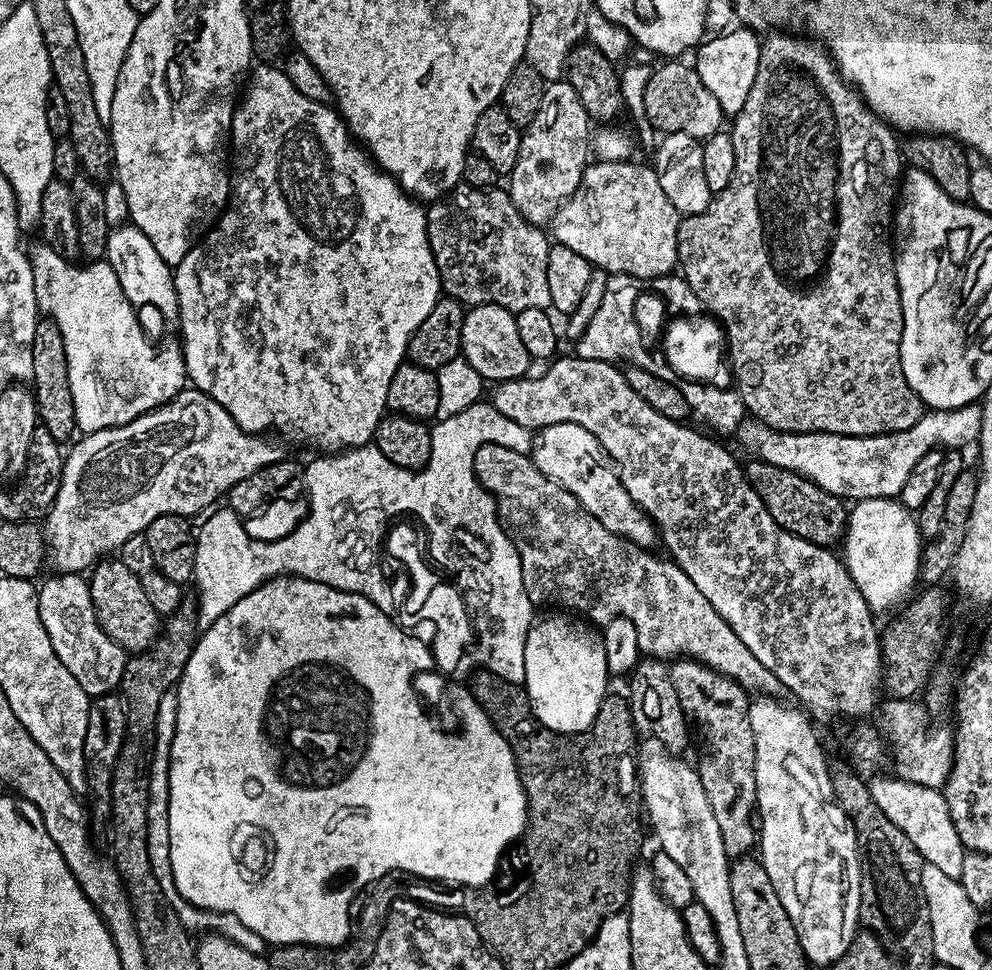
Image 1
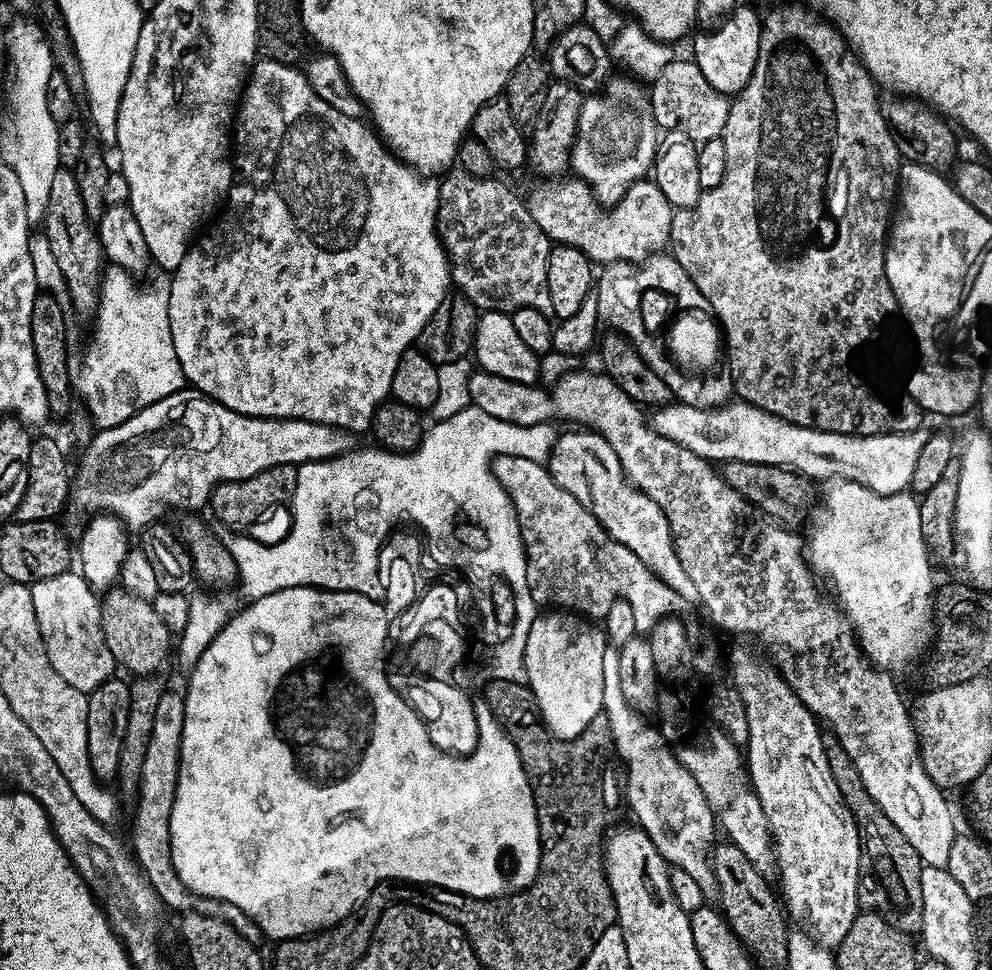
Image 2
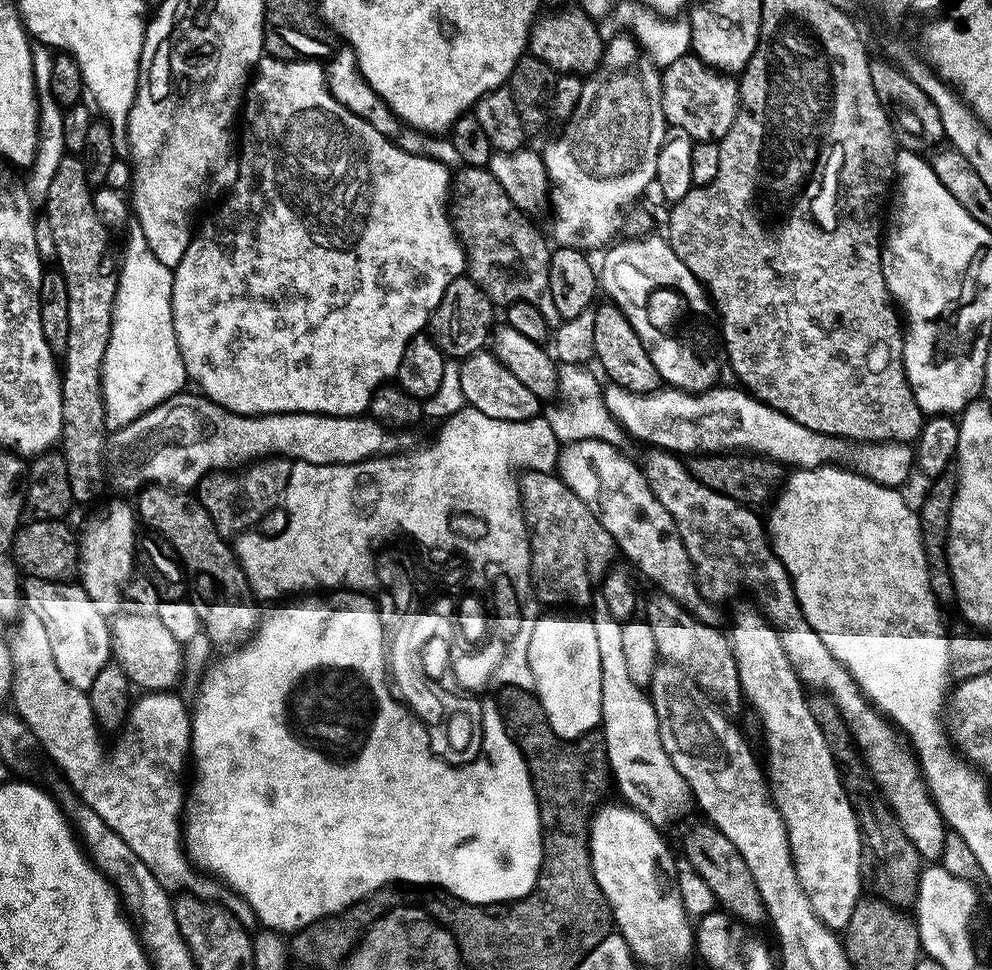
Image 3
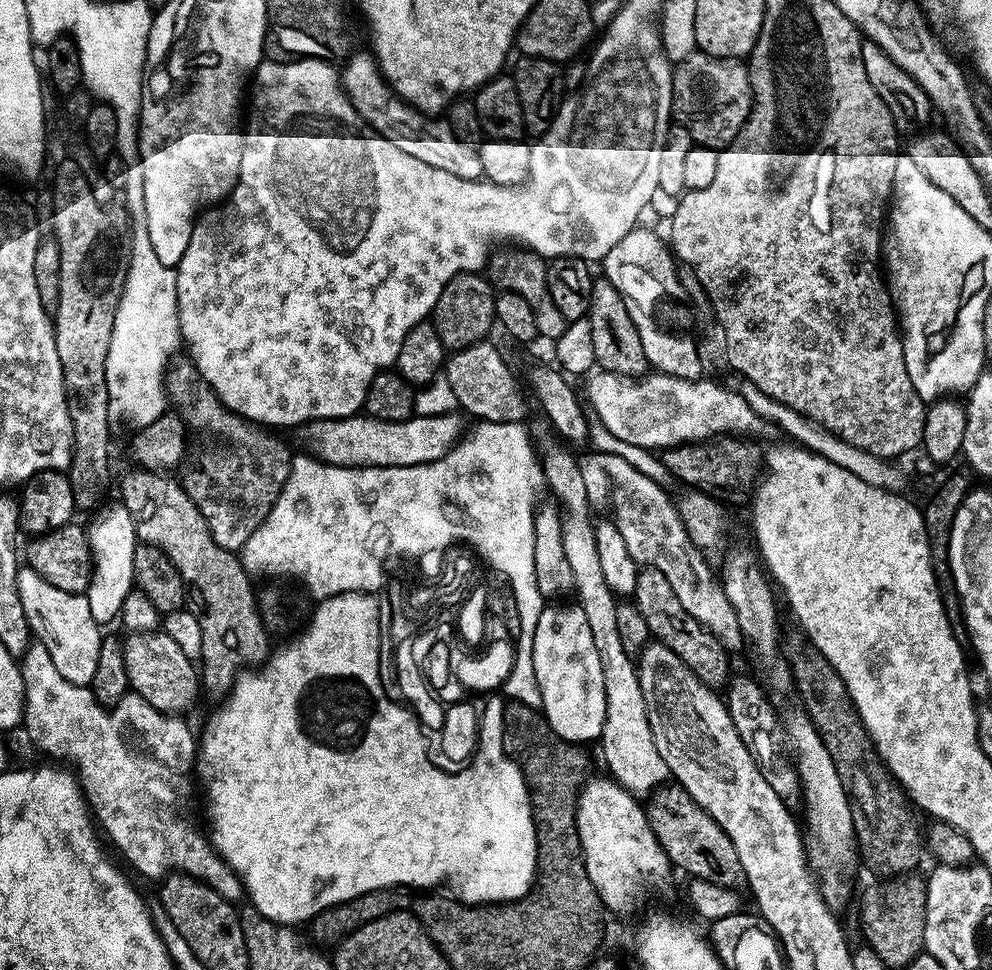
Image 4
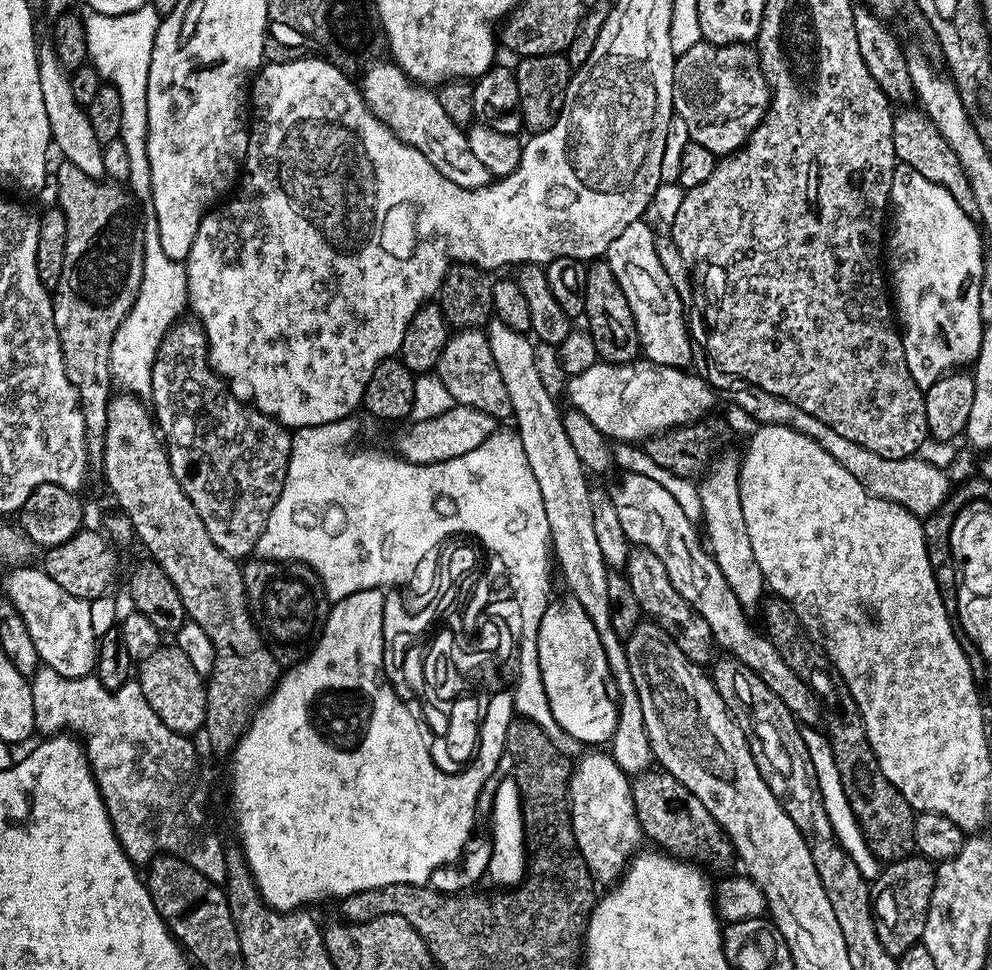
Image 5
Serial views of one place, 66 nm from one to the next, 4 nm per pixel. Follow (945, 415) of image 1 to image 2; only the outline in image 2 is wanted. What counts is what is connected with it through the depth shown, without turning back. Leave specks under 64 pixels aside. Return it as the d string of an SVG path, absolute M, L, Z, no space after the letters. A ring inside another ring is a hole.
M673 402L655 409L651 413L650 423L658 434L678 442L704 460L777 464L779 468L791 468L816 482L849 480L878 494L903 492L911 485L918 454L929 437L924 430L887 432L877 436L823 432L817 428L791 424L758 406L743 402L729 402L719 408L695 408Z

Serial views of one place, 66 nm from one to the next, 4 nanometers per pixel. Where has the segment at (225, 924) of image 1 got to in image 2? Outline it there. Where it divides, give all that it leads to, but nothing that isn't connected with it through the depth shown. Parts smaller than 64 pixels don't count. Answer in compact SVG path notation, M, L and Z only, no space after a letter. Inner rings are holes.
M165 691L164 696L158 702L156 707L156 721L152 727L152 737L148 743L146 750L146 758L144 759L144 772L140 775L140 790L136 804L136 848L134 847L134 855L140 869L144 871L144 877L150 882L150 886L158 894L160 903L165 909L176 911L176 914L194 911L198 914L206 914L206 918L214 918L218 922L226 922L234 930L238 930L238 934L242 934L242 938L246 938L246 942L257 946L265 943L266 937L258 927L242 910L238 910L238 906L234 906L230 902L222 902L214 898L206 898L205 896L195 896L184 883L178 878L178 874L172 865L172 847L170 846L170 814L174 806L174 798L176 797L176 779L180 773L180 739L182 738L182 726L184 725L184 697L178 691Z

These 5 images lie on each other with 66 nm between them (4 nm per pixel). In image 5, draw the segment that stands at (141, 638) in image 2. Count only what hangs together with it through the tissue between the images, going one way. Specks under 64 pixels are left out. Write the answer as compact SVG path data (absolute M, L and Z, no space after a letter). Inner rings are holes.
M161 646L138 664L138 683L142 694L146 694L146 702L150 702L150 710L162 718L162 722L170 730L179 732L181 736L191 737L204 724L204 716L209 715L206 702L206 680L194 670L182 650L175 646Z

